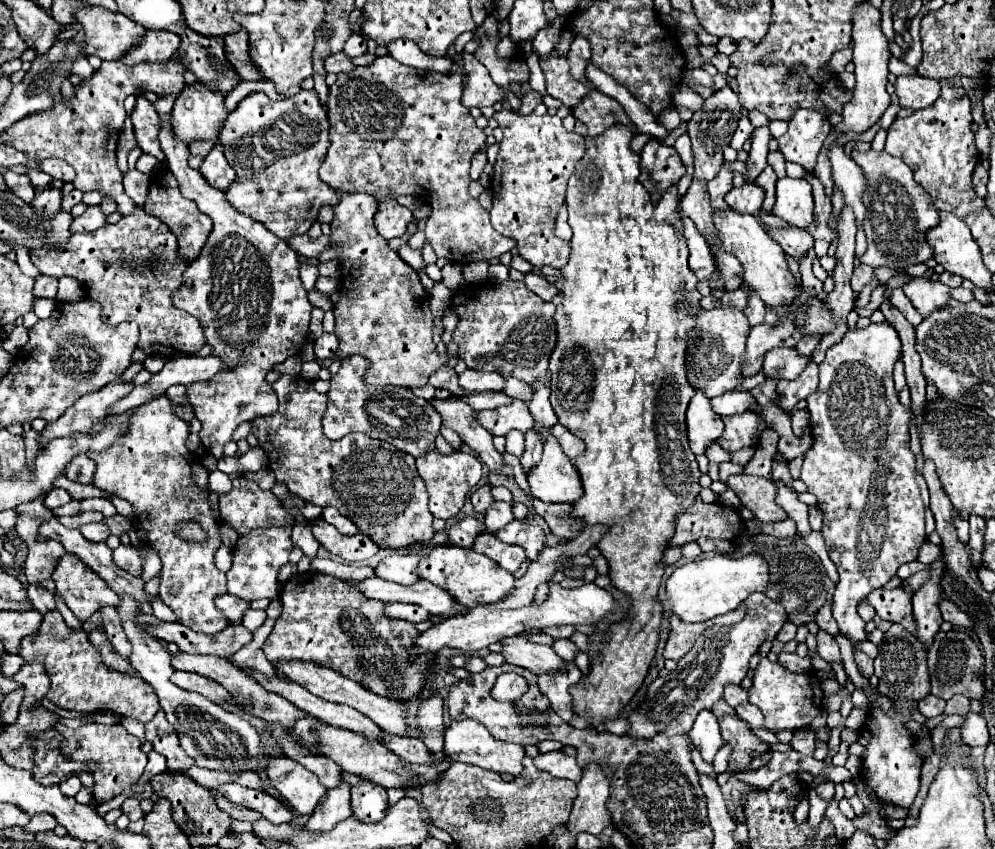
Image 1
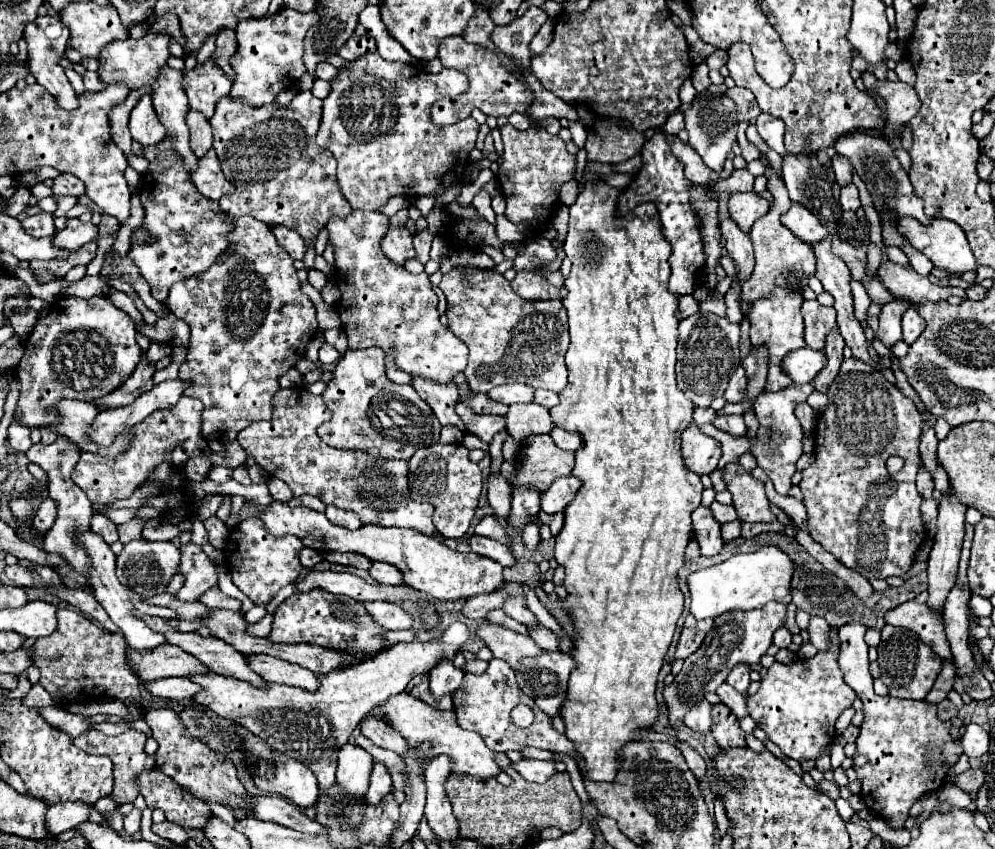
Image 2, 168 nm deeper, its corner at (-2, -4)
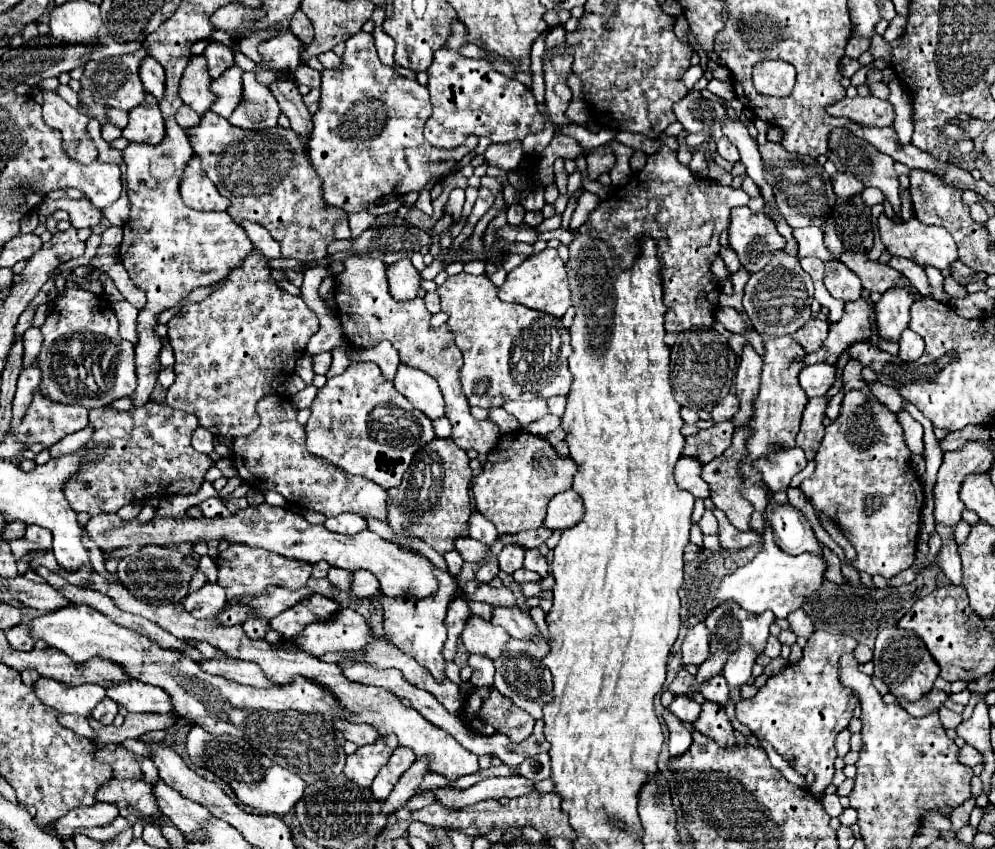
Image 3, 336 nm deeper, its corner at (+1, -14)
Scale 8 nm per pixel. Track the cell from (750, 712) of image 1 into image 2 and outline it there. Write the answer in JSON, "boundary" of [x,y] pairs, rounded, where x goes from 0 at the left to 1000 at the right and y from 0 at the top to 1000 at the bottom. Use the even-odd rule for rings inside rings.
{"boundary":[[[731,804],[723,807],[721,819],[725,821],[725,826],[727,826],[727,828],[729,828],[729,830],[731,830],[743,847],[747,847],[749,842],[753,842],[753,840],[751,840],[749,821],[747,821],[745,816],[739,816],[739,812],[735,812],[735,807],[731,807]]]}

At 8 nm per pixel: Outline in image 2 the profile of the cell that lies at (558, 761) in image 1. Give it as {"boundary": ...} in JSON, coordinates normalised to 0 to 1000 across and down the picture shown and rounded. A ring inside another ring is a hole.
{"boundary":[[[526,894],[516,899],[516,903],[536,922],[548,922],[552,915],[558,913],[558,896],[542,896],[542,894]]]}

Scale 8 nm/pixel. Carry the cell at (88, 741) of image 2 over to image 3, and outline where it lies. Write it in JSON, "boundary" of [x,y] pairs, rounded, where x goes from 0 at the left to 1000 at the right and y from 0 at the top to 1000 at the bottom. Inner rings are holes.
{"boundary":[[[119,878],[117,885],[101,882],[96,887],[96,892],[105,899],[113,899],[117,918],[129,918],[129,915],[141,915],[143,913],[143,906],[141,906],[139,896],[135,894],[135,889],[131,885],[127,885],[125,880],[121,880],[121,878]]]}

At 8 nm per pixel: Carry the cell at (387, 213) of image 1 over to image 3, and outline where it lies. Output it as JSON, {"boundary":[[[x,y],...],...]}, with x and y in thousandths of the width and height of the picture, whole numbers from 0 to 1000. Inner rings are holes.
{"boundary":[[[406,305],[390,317],[390,333],[392,347],[398,355],[412,355],[422,340],[422,322],[416,317],[412,305]]]}

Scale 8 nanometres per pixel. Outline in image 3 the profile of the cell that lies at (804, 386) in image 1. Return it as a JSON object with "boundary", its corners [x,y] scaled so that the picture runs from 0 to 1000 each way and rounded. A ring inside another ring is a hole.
{"boundary":[[[798,527],[798,529],[784,529],[774,534],[770,541],[762,541],[758,545],[760,555],[766,557],[770,571],[780,581],[780,578],[790,578],[794,574],[794,567],[800,557],[804,557],[810,550],[812,541],[808,538],[808,531]]]}

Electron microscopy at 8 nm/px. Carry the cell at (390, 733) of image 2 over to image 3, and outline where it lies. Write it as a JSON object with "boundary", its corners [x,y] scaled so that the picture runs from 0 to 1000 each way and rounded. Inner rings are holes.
{"boundary":[[[338,845],[336,852],[338,852],[338,859],[342,859],[344,866],[346,866],[350,873],[358,875],[358,878],[368,878],[368,875],[374,875],[374,873],[378,873],[378,870],[382,868],[382,866],[380,866],[374,856],[370,856],[370,854],[358,854],[358,852],[352,852],[352,849],[342,847],[342,845]]]}

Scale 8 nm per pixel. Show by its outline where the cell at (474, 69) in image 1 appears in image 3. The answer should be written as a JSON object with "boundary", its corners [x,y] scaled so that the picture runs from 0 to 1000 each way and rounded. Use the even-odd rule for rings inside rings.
{"boundary":[[[444,55],[436,62],[430,91],[436,133],[428,145],[426,159],[436,173],[462,173],[470,159],[490,161],[494,168],[513,168],[525,166],[529,159],[547,152],[547,135],[539,126],[535,107],[523,95],[494,84],[488,69],[468,69],[462,62]]]}

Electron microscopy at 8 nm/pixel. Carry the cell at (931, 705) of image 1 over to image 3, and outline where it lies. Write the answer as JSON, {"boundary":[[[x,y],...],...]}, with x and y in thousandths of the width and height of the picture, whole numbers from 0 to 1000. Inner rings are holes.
{"boundary":[[[947,833],[947,835],[943,837],[943,842],[945,842],[947,854],[949,854],[951,859],[961,859],[961,856],[965,854],[965,849],[968,849],[965,842],[957,840],[957,837],[955,837],[955,835],[951,835],[951,833]]]}

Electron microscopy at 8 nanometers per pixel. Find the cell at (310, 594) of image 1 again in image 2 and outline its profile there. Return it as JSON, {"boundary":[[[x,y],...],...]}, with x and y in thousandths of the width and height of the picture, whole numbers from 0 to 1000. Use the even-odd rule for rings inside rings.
{"boundary":[[[313,694],[309,698],[301,698],[301,696],[294,698],[278,715],[274,729],[274,743],[270,746],[268,753],[272,757],[321,760],[367,779],[387,762],[385,746],[387,741],[377,734],[377,729],[369,722],[365,710],[347,701],[335,701],[327,694]]]}

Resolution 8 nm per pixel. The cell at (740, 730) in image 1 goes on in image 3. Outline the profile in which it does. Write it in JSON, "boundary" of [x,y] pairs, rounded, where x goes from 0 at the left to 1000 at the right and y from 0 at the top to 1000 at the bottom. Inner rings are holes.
{"boundary":[[[710,826],[706,830],[704,845],[695,854],[697,854],[699,861],[704,861],[710,868],[718,870],[722,878],[728,878],[728,880],[740,878],[738,859],[736,859],[736,854],[734,854],[734,849],[732,849],[732,845],[728,840],[728,833],[724,833],[724,828]]]}

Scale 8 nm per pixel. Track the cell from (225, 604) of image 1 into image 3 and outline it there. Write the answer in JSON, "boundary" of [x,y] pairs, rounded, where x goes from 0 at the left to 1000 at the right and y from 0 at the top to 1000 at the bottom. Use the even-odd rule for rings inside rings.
{"boundary":[[[207,687],[199,696],[189,698],[189,703],[183,710],[185,715],[189,715],[189,722],[197,727],[213,729],[227,713],[227,698],[219,687]]]}

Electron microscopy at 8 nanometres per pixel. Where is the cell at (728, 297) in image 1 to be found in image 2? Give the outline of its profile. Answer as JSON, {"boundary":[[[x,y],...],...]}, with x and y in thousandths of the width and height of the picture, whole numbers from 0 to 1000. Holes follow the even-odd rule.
{"boundary":[[[775,199],[769,204],[769,208],[773,211],[771,216],[771,223],[777,227],[779,232],[779,244],[769,253],[765,256],[753,279],[757,284],[757,291],[759,291],[759,317],[757,317],[757,324],[745,336],[745,352],[755,357],[763,350],[769,347],[769,343],[775,343],[775,336],[783,333],[783,336],[791,336],[799,343],[807,343],[807,338],[811,336],[811,326],[819,319],[819,300],[817,300],[817,293],[815,293],[815,286],[811,284],[805,284],[803,279],[799,279],[789,265],[785,265],[783,260],[783,253],[787,251],[787,246],[791,246],[791,241],[795,241],[795,234],[793,234],[793,227],[787,218],[787,213],[783,208],[779,208],[775,204]]]}

